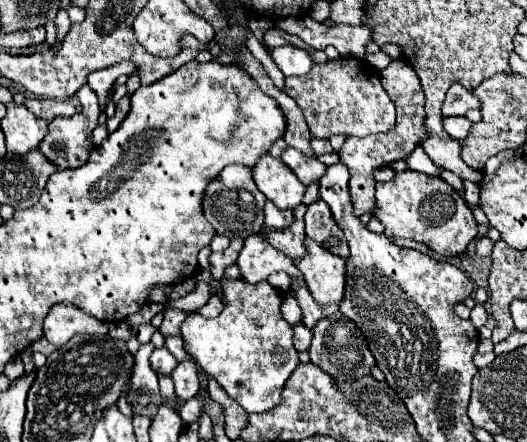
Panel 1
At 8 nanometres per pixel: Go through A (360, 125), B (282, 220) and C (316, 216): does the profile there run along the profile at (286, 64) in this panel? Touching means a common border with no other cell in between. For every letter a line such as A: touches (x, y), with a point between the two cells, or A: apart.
A: touches (301, 74)
B: apart
C: apart

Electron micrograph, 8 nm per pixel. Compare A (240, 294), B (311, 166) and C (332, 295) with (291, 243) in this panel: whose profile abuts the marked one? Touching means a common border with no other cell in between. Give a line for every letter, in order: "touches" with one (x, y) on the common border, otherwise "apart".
A: apart
B: apart
C: touches (304, 250)

